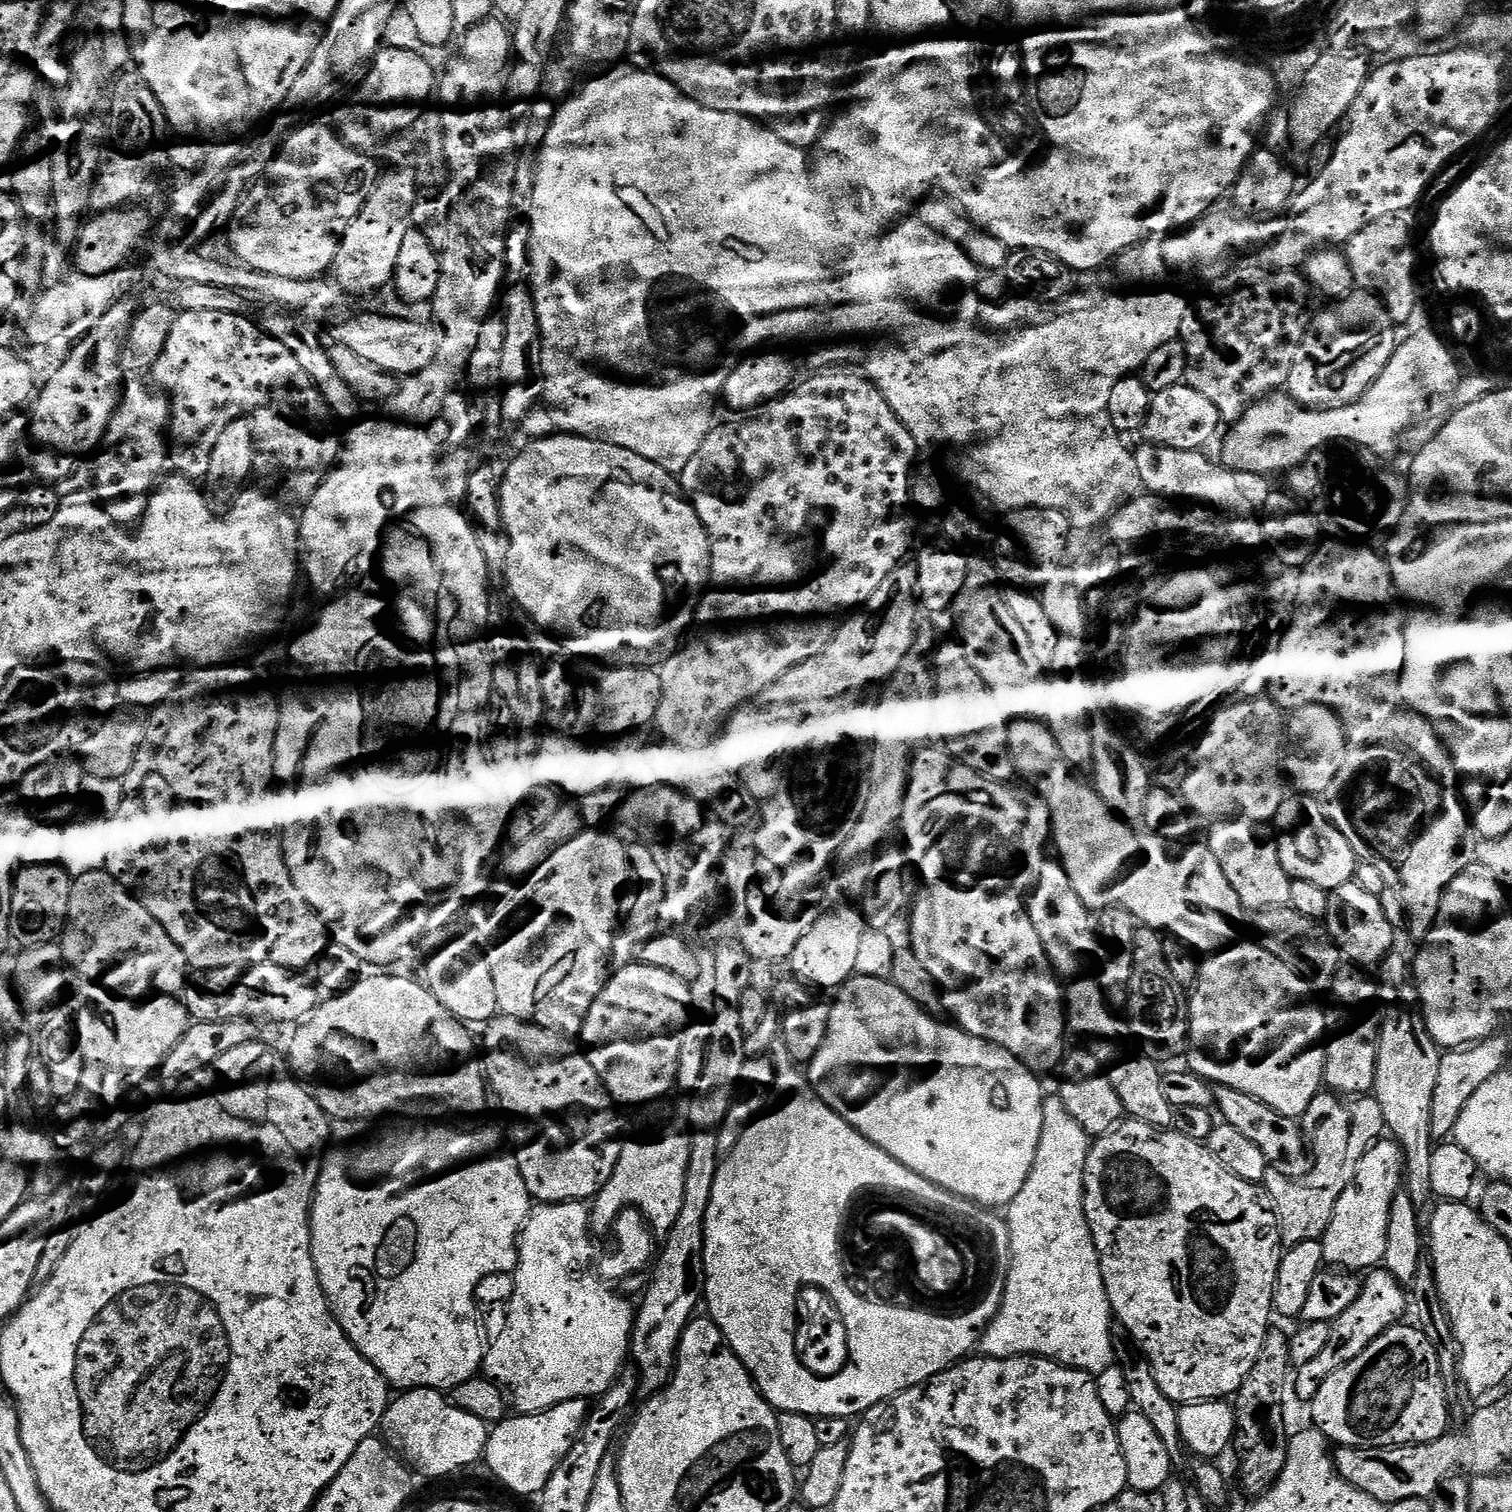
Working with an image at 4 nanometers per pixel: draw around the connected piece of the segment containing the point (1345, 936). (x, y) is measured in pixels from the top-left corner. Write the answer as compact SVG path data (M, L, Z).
M1355 882L1346 886L1338 886L1328 893L1328 914L1326 917L1328 937L1335 942L1345 961L1353 960L1353 965L1379 965L1385 956L1393 951L1392 936L1394 930L1390 926L1390 918L1382 911L1379 896L1362 890L1362 886Z

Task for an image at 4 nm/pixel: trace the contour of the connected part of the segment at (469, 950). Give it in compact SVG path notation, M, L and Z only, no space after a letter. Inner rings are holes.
M456 938L451 939L447 944L444 945L443 948L435 949L431 953L432 957L428 960L428 965L424 968L424 976L423 979L426 981L426 987L429 988L430 991L434 994L434 998L438 998L438 1002L442 1002L442 1006L446 1006L446 1010L450 1010L450 1014L455 1016L457 1020L463 1022L465 1025L473 1026L472 1024L480 1024L479 1026L487 1025L488 1021L493 1019L497 1015L498 1009L496 1006L496 995L494 994L494 978L490 974L490 966L486 962L486 958L484 957L484 952L481 951L475 943L467 942L468 944L463 944L462 941L456 940Z

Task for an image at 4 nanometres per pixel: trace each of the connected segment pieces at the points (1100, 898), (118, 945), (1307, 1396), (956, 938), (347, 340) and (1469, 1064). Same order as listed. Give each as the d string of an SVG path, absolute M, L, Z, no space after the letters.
M1013 719L1008 725L1008 749L1017 773L1021 777L1024 775L1040 791L1037 792L1039 799L1050 810L1051 843L1054 848L1056 844L1055 855L1070 878L1070 886L1074 886L1074 894L1078 894L1085 907L1089 910L1125 908L1143 927L1181 940L1197 953L1215 954L1237 943L1239 936L1236 935L1246 917L1246 909L1238 894L1234 894L1234 886L1230 886L1226 874L1222 874L1218 858L1210 854L1207 843L1173 846L1169 841L1151 834L1139 836L1131 823L1125 822L1109 808L1091 783L1083 784L1076 777L1079 775L1064 761L1047 724L1039 719Z
M107 870L73 879L62 947L65 965L73 973L84 976L80 978L85 981L99 982L109 992L133 1002L143 1001L153 994L183 993L190 976L188 960L170 934L162 930L150 910Z
M1383 1270L1369 1271L1363 1277L1357 1301L1340 1317L1331 1321L1332 1333L1326 1350L1322 1350L1322 1354L1318 1354L1318 1358L1313 1358L1307 1366L1295 1369L1294 1388L1296 1384L1297 1398L1311 1402L1314 1394L1318 1394L1318 1386L1322 1386L1322 1382L1326 1382L1334 1370L1346 1366L1346 1362L1354 1362L1354 1358L1358 1358L1358 1354L1362 1354L1362 1350L1366 1350L1374 1338L1381 1336L1387 1328L1401 1323L1405 1319L1404 1311L1410 1308L1409 1293L1407 1296L1404 1292L1407 1292L1405 1285L1400 1284L1394 1274Z
M936 886L931 890L922 893L913 904L911 901L907 943L936 983L943 1011L952 1015L950 1020L955 1027L1008 1052L1033 1073L1051 1073L1066 1055L1064 994L1021 897L951 886Z
M360 312L344 320L336 328L336 344L346 346L358 354L365 364L379 368L389 376L407 378L430 366L438 354L440 332L431 323L407 320L404 316L383 316L380 312Z
M1501 1034L1487 1036L1484 1040L1471 1046L1448 1050L1441 1055L1438 1062L1438 1082L1434 1085L1434 1106L1430 1110L1432 1138L1444 1142L1455 1133L1458 1117L1470 1102L1470 1097L1483 1086L1494 1074L1505 1071L1508 1060L1508 1040Z

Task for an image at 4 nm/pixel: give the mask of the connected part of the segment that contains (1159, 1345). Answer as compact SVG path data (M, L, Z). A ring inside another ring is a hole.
M1128 1118L1089 1147L1084 1171L1084 1213L1088 1229L1094 1238L1094 1246L1098 1250L1102 1278L1113 1317L1152 1367L1152 1376L1158 1382L1162 1394L1166 1394L1166 1398L1170 1398L1177 1406L1196 1404L1199 1400L1235 1397L1247 1374L1258 1361L1259 1351L1262 1350L1264 1339L1270 1331L1268 1323L1274 1320L1272 1299L1282 1245L1276 1213L1267 1203L1259 1204L1259 1195L1261 1196L1261 1193L1257 1185L1247 1184L1242 1178L1234 1178L1230 1170L1222 1170L1218 1158L1214 1158L1214 1154L1210 1154L1210 1150L1201 1141L1186 1138L1175 1130L1151 1128Z

